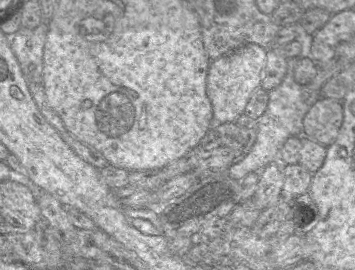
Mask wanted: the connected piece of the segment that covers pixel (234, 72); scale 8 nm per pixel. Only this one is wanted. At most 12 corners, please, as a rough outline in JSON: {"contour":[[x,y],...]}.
{"contour":[[247,44],[211,61],[214,124],[234,123],[261,87],[267,49]]}

